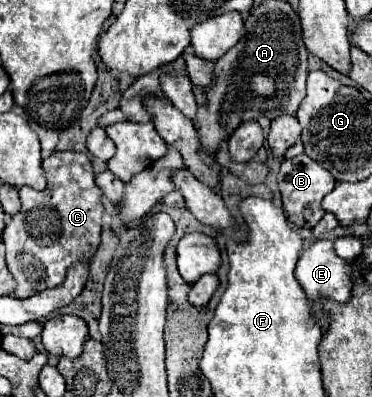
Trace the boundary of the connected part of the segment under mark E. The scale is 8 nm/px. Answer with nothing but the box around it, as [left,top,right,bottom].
[295,240,351,330]

